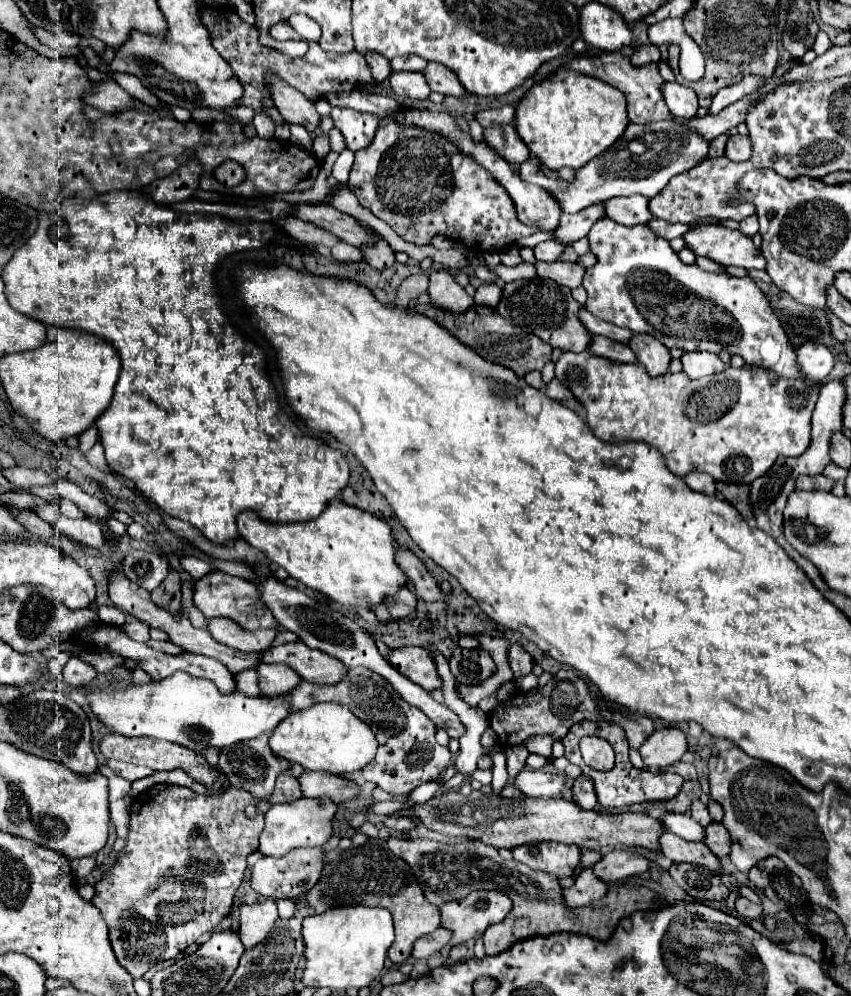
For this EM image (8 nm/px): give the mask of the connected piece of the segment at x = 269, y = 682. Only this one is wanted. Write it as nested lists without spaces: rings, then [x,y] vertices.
[[[279,663],[263,665],[263,667],[259,667],[257,673],[259,673],[261,693],[269,695],[269,697],[285,695],[287,691],[295,689],[303,681],[289,665],[279,665]]]

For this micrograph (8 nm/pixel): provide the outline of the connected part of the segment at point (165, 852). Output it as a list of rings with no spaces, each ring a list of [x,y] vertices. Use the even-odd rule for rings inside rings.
[[[161,783],[153,785],[149,791],[137,795],[135,799],[139,801],[133,801],[131,805],[131,827],[125,851],[119,855],[113,871],[109,871],[95,885],[95,897],[91,901],[109,925],[109,939],[117,961],[135,979],[139,979],[153,965],[177,957],[201,935],[213,931],[219,921],[229,915],[235,891],[245,877],[247,857],[259,847],[263,815],[257,813],[253,819],[245,817],[245,807],[257,805],[259,799],[243,789],[227,789],[221,797],[207,797],[193,793],[189,787]],[[129,911],[161,911],[161,931],[157,925],[145,921],[143,915],[131,915]],[[133,921],[139,927],[135,933],[131,927]]]

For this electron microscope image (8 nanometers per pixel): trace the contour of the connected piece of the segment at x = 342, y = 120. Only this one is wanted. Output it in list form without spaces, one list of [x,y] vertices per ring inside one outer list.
[[[331,109],[331,117],[335,121],[335,127],[343,133],[347,149],[359,151],[371,145],[375,131],[379,127],[379,119],[371,113],[361,113],[353,109]]]

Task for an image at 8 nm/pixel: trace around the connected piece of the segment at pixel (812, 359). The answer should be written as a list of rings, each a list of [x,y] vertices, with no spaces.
[[[805,343],[797,349],[797,359],[799,365],[803,367],[803,371],[807,371],[807,375],[811,375],[811,379],[825,379],[833,365],[835,365],[835,355],[821,343]]]

